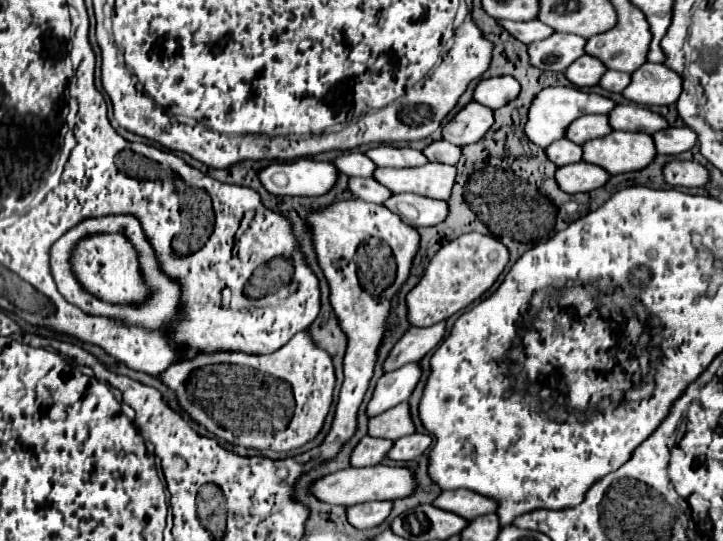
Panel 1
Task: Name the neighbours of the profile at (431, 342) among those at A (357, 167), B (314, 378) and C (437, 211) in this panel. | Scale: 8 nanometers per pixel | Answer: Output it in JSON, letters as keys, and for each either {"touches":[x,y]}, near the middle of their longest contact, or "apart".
{"A":"apart","B":"apart","C":"apart"}

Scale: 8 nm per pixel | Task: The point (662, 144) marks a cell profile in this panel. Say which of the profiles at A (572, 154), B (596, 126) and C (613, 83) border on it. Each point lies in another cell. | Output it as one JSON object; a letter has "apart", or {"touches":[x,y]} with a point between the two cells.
{"A":"apart","B":"apart","C":"apart"}

